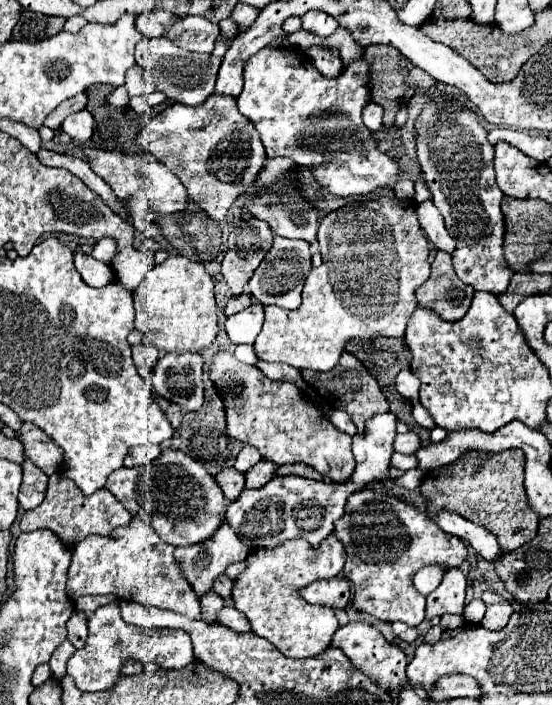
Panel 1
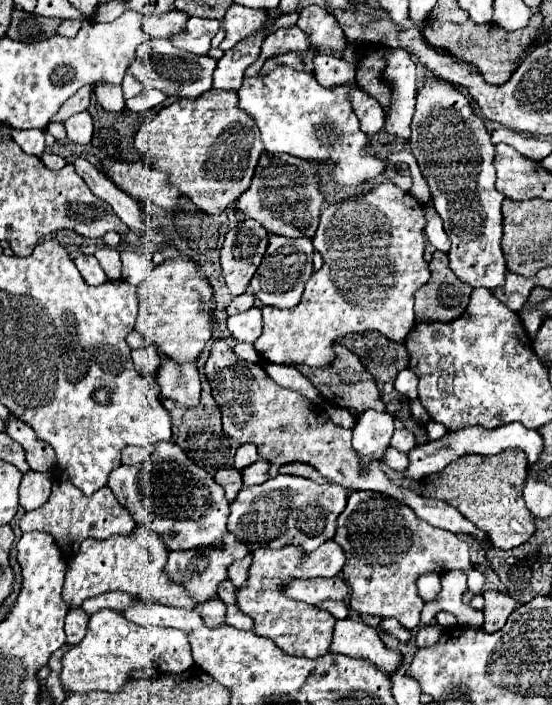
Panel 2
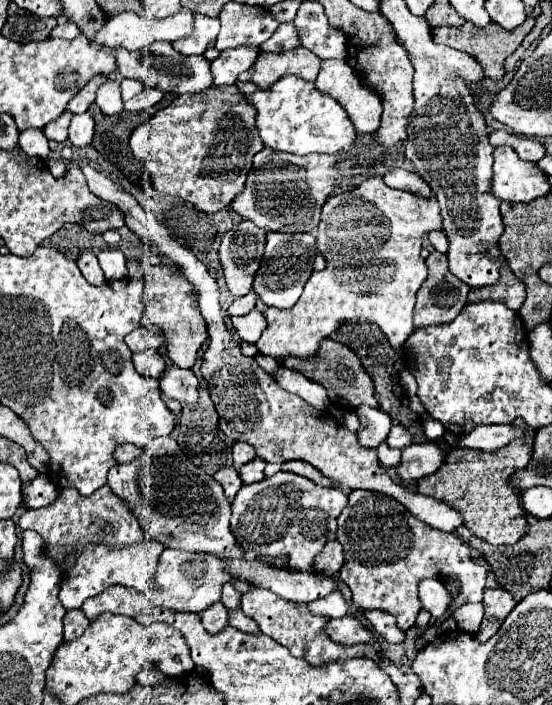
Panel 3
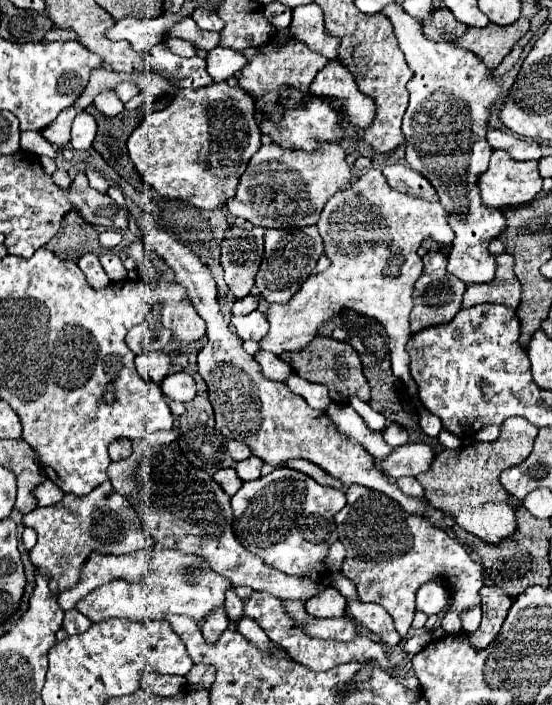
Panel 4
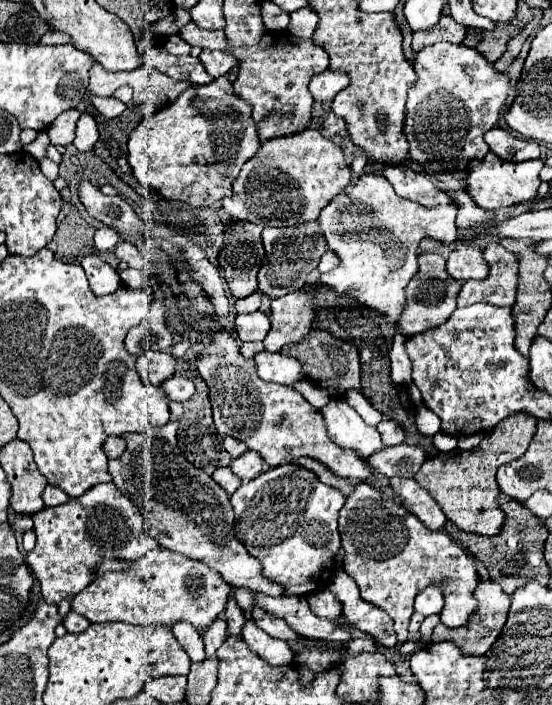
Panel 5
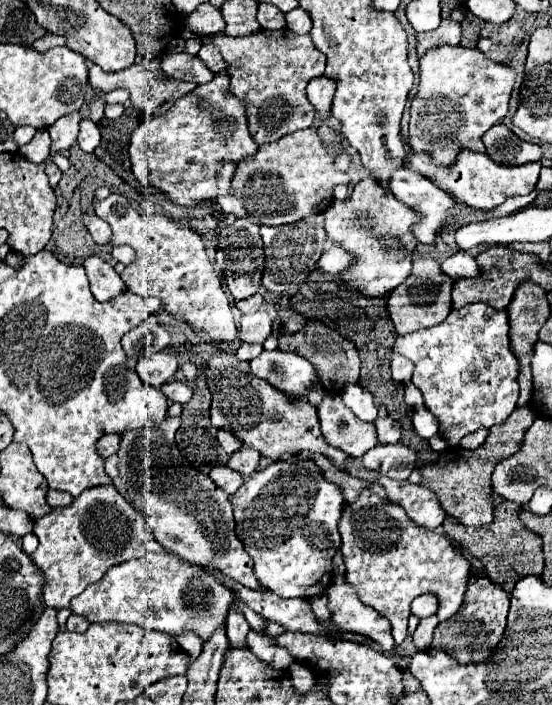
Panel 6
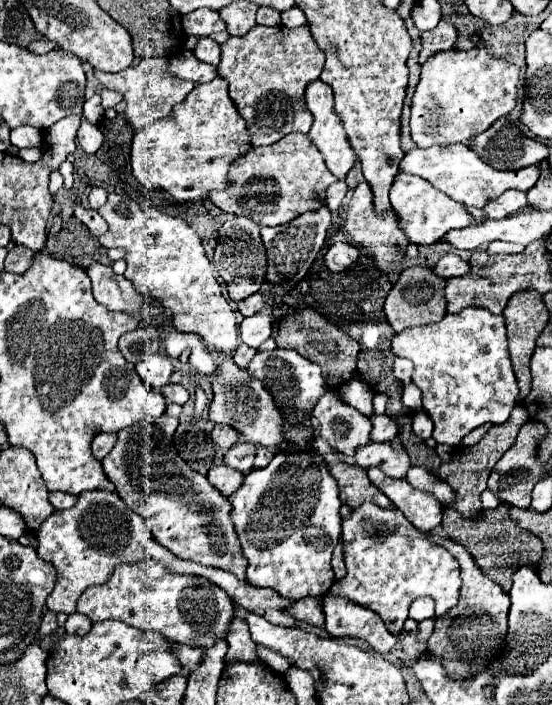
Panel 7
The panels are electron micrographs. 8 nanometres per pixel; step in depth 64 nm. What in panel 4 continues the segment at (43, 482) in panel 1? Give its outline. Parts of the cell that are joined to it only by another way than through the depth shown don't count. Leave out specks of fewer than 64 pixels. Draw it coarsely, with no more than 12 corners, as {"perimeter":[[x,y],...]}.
{"perimeter":[[50,480],[34,490],[40,506],[52,506],[64,492]]}

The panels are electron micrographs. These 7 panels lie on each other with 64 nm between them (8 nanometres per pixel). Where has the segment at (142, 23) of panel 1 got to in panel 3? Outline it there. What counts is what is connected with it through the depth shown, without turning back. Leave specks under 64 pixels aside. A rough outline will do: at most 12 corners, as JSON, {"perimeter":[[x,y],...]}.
{"perimeter":[[188,10],[156,22],[156,40],[192,34]]}

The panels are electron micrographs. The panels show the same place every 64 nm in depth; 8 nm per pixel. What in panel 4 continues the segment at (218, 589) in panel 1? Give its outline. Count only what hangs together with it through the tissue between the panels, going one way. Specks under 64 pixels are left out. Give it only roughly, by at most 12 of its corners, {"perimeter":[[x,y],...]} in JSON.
{"perimeter":[[226,592],[224,610],[232,626],[244,616],[244,602]]}

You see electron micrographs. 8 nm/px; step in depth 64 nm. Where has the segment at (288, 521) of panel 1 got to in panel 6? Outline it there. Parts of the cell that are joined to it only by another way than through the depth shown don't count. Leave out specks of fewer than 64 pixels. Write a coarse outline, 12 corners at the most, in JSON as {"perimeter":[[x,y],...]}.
{"perimeter":[[312,460],[238,488],[236,536],[282,598],[332,582],[344,500]]}

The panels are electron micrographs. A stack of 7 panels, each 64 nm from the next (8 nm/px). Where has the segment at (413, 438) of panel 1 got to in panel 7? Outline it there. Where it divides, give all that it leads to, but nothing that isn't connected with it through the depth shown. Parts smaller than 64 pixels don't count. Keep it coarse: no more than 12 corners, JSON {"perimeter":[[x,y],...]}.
{"perimeter":[[372,414],[372,442],[390,442],[398,434],[386,414]]}

